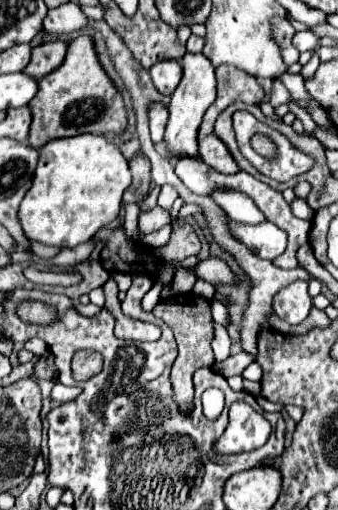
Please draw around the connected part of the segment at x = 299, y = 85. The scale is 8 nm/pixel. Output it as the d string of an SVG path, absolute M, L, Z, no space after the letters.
M283 73L283 75L279 77L279 81L289 89L289 93L291 93L295 99L305 99L305 101L311 103L311 107L319 107L317 101L313 101L313 99L307 95L307 91L305 91L305 87L303 87L303 77L301 77L301 75Z

